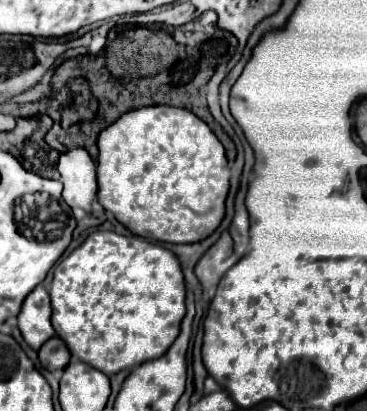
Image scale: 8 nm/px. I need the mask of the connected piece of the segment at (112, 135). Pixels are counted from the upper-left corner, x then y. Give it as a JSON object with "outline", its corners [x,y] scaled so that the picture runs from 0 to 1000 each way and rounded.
{"outline":[[[411,255],[411,260],[384,260],[368,270],[351,270],[341,280],[330,280],[308,304],[297,304],[286,319],[275,319],[264,353],[270,353],[270,387],[264,387],[270,474],[264,474],[264,484],[362,572],[417,582],[417,586],[450,586],[450,591],[537,591],[537,586],[553,586],[559,577],[569,577],[602,547],[602,538],[613,528],[613,484],[624,470],[624,401],[619,401],[619,382],[613,382],[613,358],[597,348],[597,338],[569,314],[569,304],[559,294],[548,294],[542,285],[531,285],[520,270],[488,265],[488,260],[455,260],[455,255]]]}

